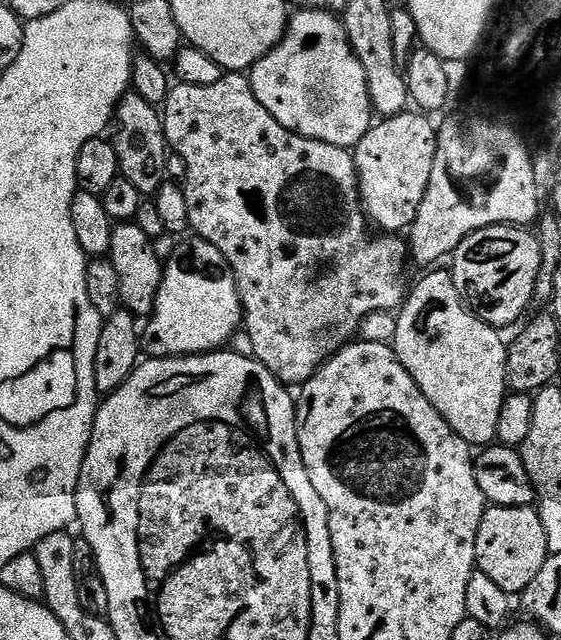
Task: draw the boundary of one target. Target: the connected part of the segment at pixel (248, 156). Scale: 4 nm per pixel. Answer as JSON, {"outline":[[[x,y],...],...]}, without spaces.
{"outline":[[[240,71],[225,72],[224,77],[218,79],[218,83],[210,83],[210,87],[173,84],[167,99],[164,100],[162,116],[164,138],[168,141],[171,152],[175,156],[177,153],[181,163],[184,164],[182,188],[186,197],[191,232],[199,240],[218,247],[218,251],[226,255],[226,263],[230,263],[232,273],[236,276],[240,304],[244,306],[242,325],[245,330],[248,328],[248,341],[252,344],[251,356],[264,364],[280,380],[281,385],[303,387],[324,366],[325,361],[331,360],[359,334],[356,332],[359,331],[360,324],[367,317],[372,317],[375,313],[388,313],[391,309],[392,312],[399,310],[404,304],[406,294],[410,289],[409,282],[404,282],[404,260],[406,262],[409,260],[409,246],[405,238],[400,235],[371,237],[368,234],[370,222],[364,211],[364,203],[360,199],[360,180],[356,174],[356,158],[349,150],[303,137],[282,127],[282,123],[278,123],[278,119],[274,119],[274,115],[270,115],[270,111],[266,111],[262,103],[258,103],[252,90],[251,80]]]}

